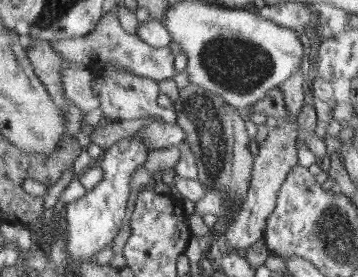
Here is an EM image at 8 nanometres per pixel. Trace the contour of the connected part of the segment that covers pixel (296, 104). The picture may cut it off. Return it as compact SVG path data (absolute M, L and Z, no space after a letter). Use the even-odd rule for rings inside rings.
M301 67L297 72L293 72L291 77L287 78L280 89L284 96L288 116L280 120L280 125L269 132L268 138L261 143L258 152L254 156L252 175L247 191L247 197L242 203L241 210L236 215L236 221L226 229L225 245L222 250L227 249L226 253L237 252L239 249L245 249L259 239L264 237L264 228L267 225L267 218L275 209L277 195L285 181L287 174L301 162L301 152L297 148L297 139L303 136L301 131L297 131L297 115L303 107L303 103L308 96L303 90L303 73Z

